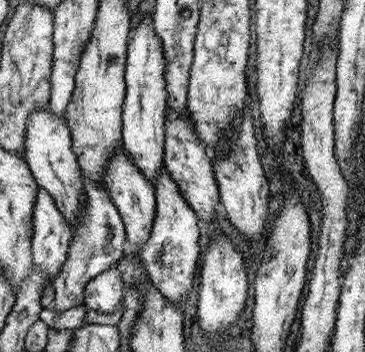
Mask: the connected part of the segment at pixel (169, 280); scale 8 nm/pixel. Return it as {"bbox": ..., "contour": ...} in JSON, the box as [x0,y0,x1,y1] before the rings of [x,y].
{"bbox":[140,166,200,305],"contour":[[[164,166],[161,168],[159,178],[155,178],[152,184],[154,184],[157,200],[155,219],[150,237],[146,244],[141,246],[140,258],[144,261],[150,279],[160,287],[165,298],[168,298],[169,302],[179,302],[180,305],[184,305],[194,282],[194,272],[200,256],[200,246],[198,246],[200,228],[196,220],[197,214]]]}

